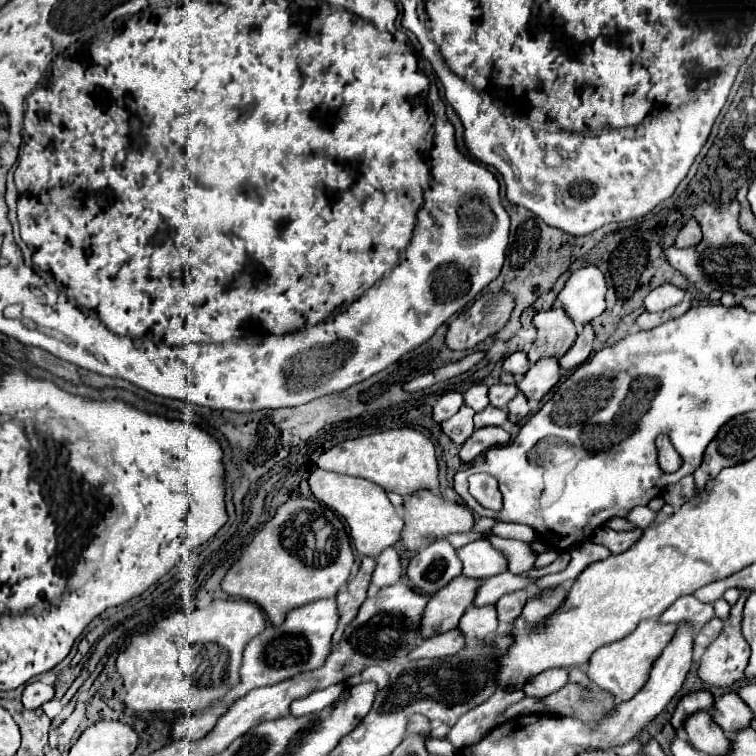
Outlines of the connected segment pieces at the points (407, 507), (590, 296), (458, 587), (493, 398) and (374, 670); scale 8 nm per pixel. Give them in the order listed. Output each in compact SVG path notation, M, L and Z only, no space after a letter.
M422 488L422 490L414 492L412 496L408 496L402 504L402 510L404 510L404 530L402 530L400 542L406 550L420 550L434 540L446 538L452 532L470 532L470 528L474 524L474 516L468 506L450 502L450 500L442 498L440 494L434 494L428 488Z
M584 266L568 278L558 294L558 302L576 326L590 324L606 308L606 280L594 266Z
M458 576L438 594L434 594L424 608L418 636L426 640L436 634L454 630L458 626L460 616L472 604L476 588L478 588L478 580L468 580L464 576Z
M494 384L490 386L490 406L506 408L506 404L518 394L516 384Z
M370 666L370 668L366 668L361 673L367 681L372 680L372 682L376 682L378 688L384 688L388 684L388 674L380 666Z

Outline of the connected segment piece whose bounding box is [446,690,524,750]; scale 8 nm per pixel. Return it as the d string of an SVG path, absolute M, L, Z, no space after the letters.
M500 690L492 700L480 704L480 708L472 708L472 712L460 716L460 720L452 726L446 740L454 744L454 748L466 748L480 742L492 728L494 720L500 712L504 712L510 704L516 704L524 698L522 690Z

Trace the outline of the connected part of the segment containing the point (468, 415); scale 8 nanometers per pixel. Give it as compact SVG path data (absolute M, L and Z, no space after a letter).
M462 406L450 420L446 420L442 424L444 434L448 434L454 444L464 444L474 432L472 416L474 416L474 410L468 406Z

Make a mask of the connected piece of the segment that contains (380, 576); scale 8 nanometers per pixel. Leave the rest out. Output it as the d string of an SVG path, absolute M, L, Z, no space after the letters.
M386 548L378 558L376 558L376 568L372 572L372 584L376 584L378 588L384 586L392 586L400 580L402 576L402 564L400 564L400 556L394 548Z

